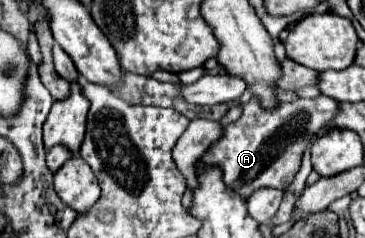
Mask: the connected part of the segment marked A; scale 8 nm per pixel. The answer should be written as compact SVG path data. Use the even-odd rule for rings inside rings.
M324 94L316 98L296 98L294 102L278 102L272 110L262 108L258 98L242 104L242 116L224 126L222 140L214 142L204 154L202 162L208 166L218 166L222 170L226 186L230 186L242 200L248 200L254 190L290 186L300 170L302 154L312 138L338 116L340 102L326 98Z

